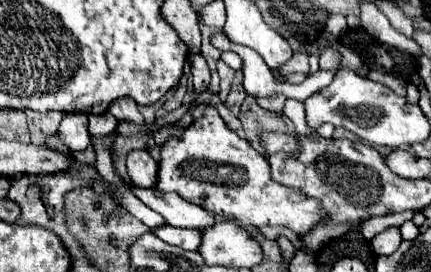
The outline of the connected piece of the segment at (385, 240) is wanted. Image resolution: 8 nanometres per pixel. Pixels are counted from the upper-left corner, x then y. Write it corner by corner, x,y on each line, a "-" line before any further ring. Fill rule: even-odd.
392,226
392,228
386,228
384,232
376,234
372,240
370,240
370,248
374,250
376,256
388,256
392,254
402,242
402,234
400,234
400,228
398,226

